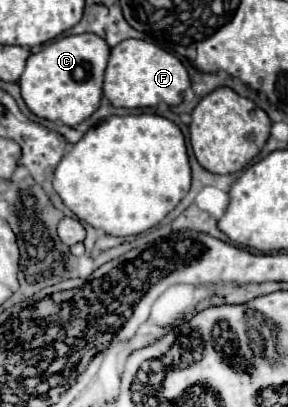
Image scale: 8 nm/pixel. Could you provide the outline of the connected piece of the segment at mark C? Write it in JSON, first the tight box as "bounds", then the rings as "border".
{"bounds":[18,34,110,126],"border":[[[96,34],[62,36],[30,54],[26,68],[18,80],[26,106],[40,118],[62,122],[68,126],[80,124],[96,112],[102,100],[102,76],[108,62],[110,46]]]}

